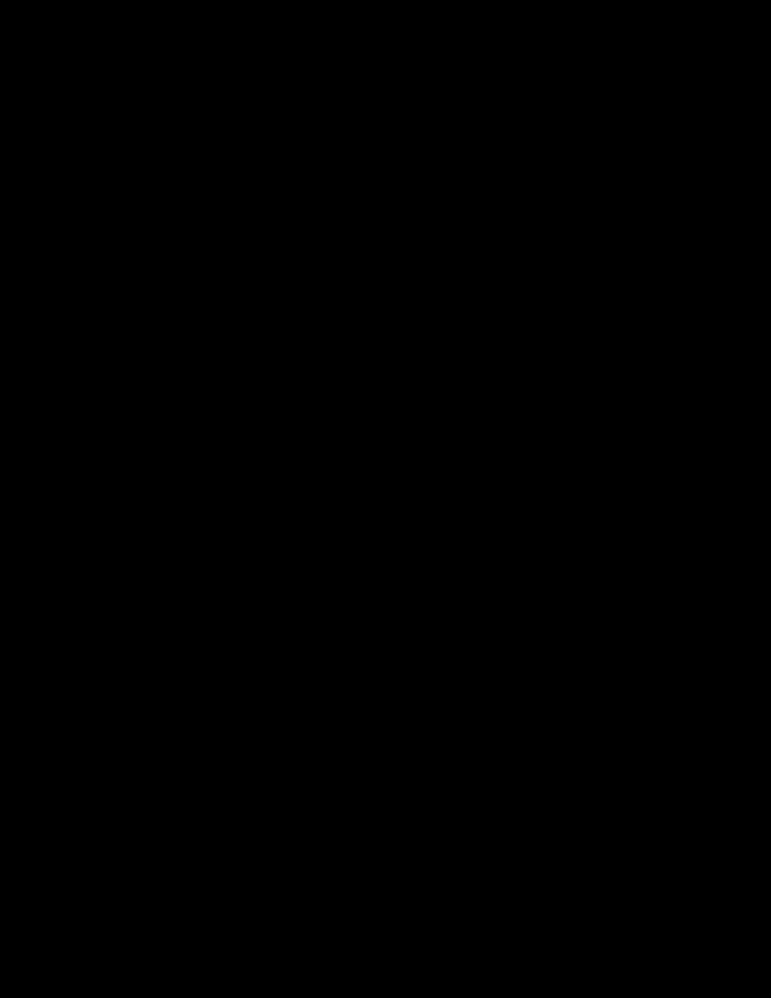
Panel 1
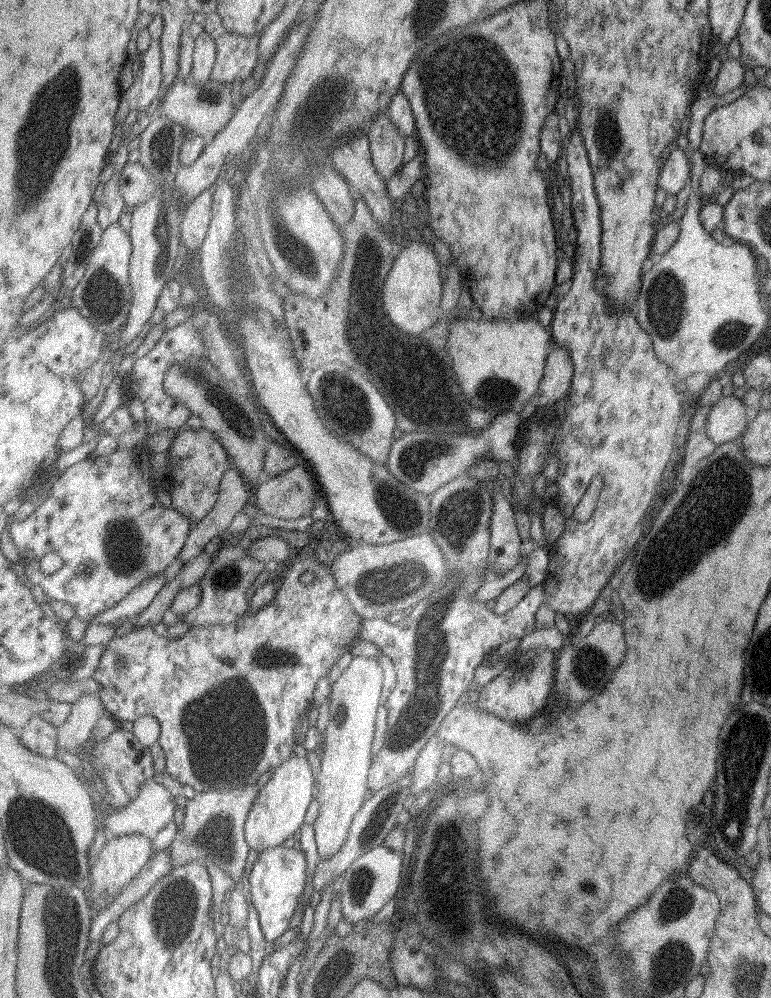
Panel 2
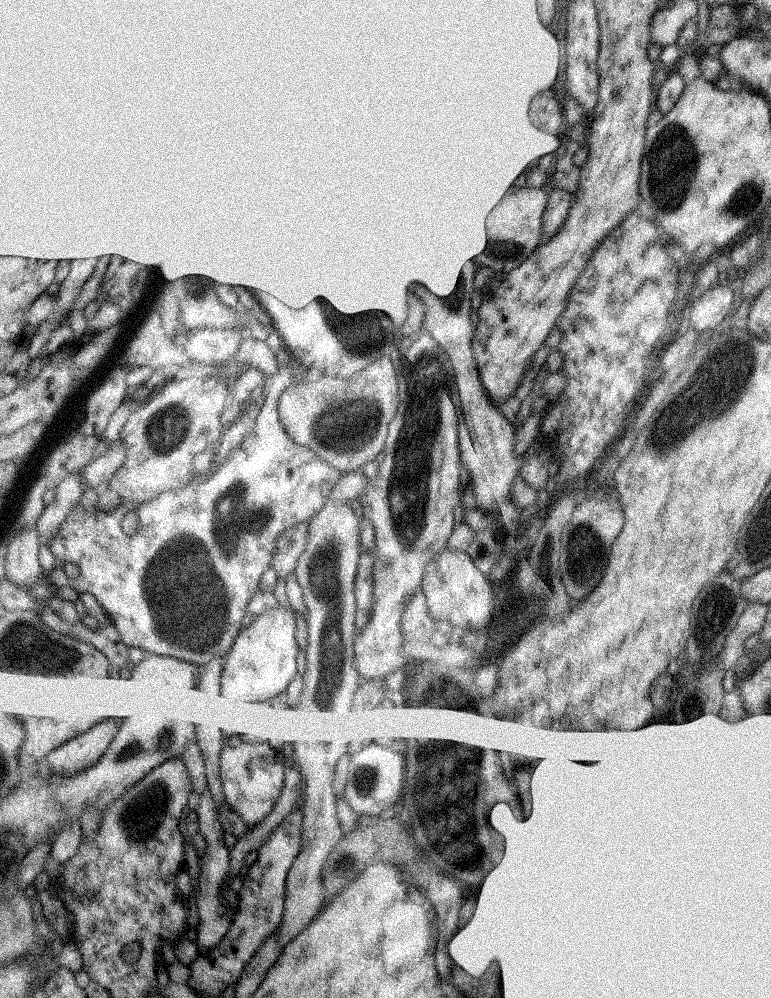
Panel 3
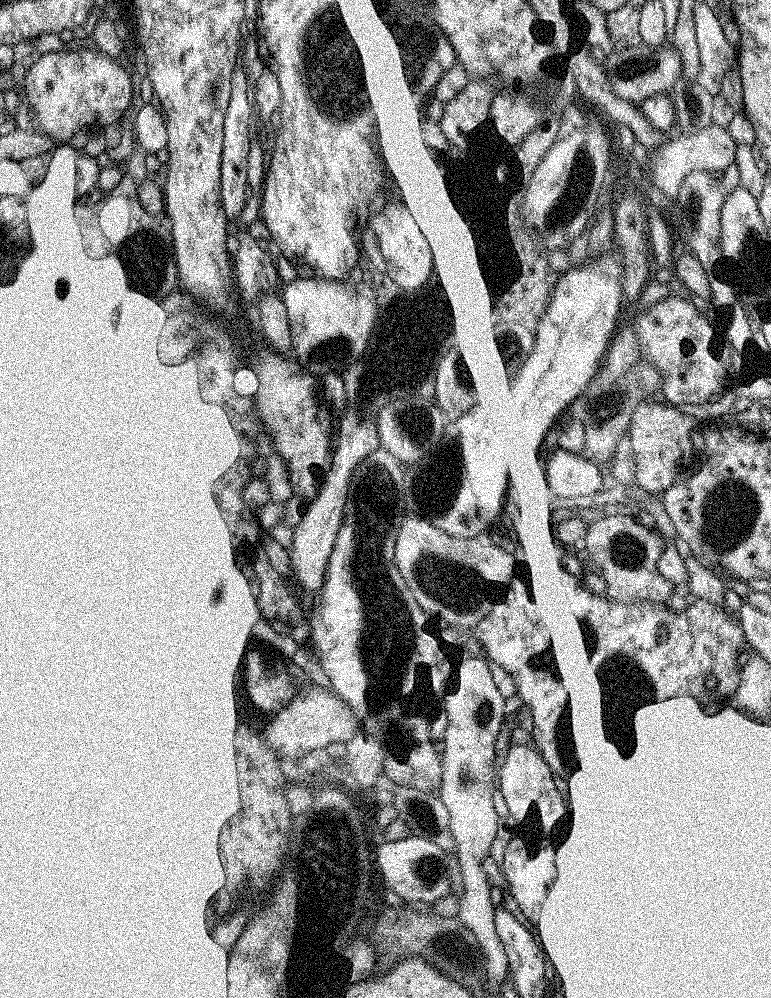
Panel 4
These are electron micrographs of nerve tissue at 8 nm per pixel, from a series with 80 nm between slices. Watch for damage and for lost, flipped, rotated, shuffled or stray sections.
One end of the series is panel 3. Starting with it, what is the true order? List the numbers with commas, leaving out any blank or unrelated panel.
3, 4, 2

